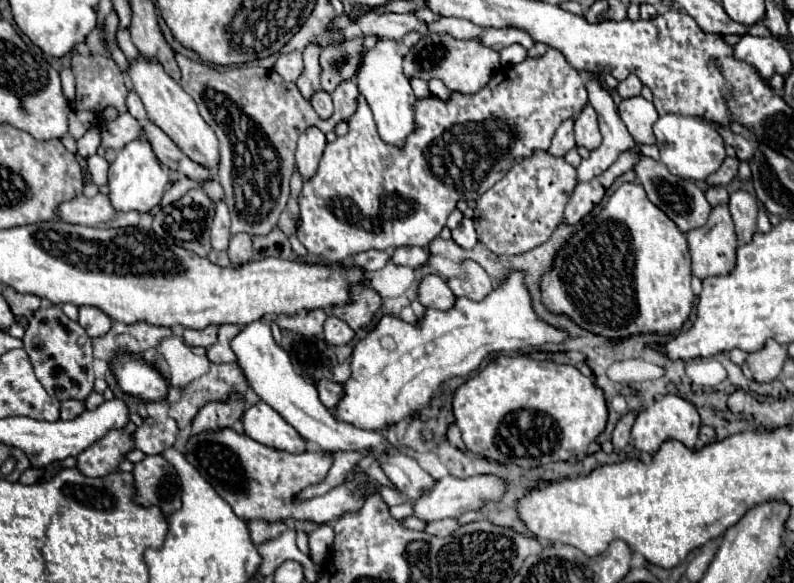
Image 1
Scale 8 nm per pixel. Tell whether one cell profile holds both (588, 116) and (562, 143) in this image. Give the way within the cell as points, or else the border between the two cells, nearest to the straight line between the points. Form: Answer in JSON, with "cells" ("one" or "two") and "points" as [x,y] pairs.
{"cells":"two","points":[[575,119],[574,134],[577,147]]}

